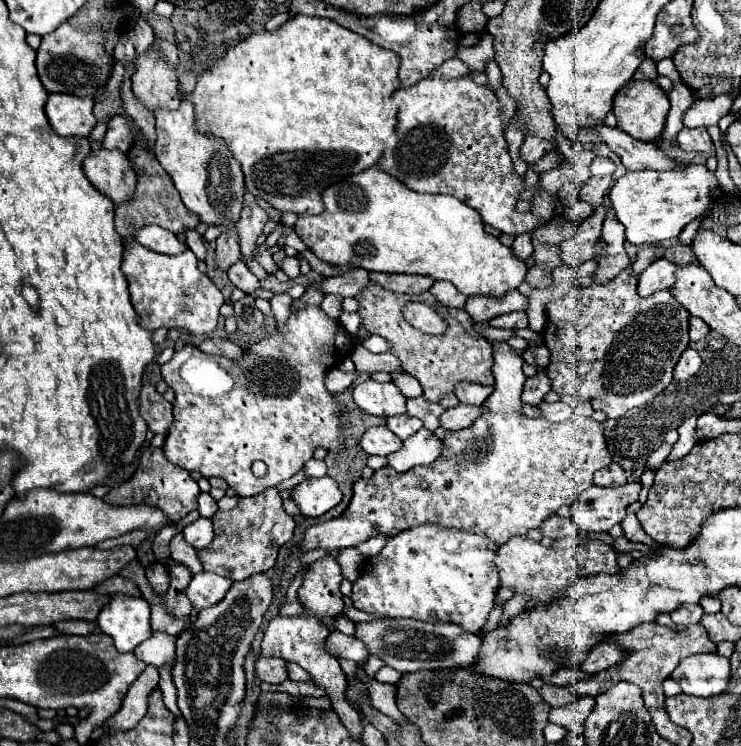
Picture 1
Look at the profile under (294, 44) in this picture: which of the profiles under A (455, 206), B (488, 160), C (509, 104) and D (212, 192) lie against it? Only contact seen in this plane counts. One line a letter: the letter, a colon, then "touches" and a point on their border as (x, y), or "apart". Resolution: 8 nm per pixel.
A: touches (331, 185)
B: touches (395, 105)
C: apart
D: touches (218, 139)

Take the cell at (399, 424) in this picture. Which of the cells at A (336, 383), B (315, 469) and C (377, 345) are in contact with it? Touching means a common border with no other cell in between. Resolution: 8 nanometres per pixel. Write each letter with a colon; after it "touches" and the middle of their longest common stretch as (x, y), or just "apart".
A: apart
B: apart
C: apart

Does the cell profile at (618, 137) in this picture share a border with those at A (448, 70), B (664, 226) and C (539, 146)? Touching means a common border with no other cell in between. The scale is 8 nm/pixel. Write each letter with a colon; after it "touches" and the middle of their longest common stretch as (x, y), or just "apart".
A: apart
B: touches (655, 170)
C: apart

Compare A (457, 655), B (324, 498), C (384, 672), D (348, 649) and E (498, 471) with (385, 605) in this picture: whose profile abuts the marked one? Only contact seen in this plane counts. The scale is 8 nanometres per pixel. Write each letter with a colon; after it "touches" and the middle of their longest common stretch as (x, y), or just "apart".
A: touches (433, 622)
B: apart
C: apart
D: apart
E: touches (449, 528)

